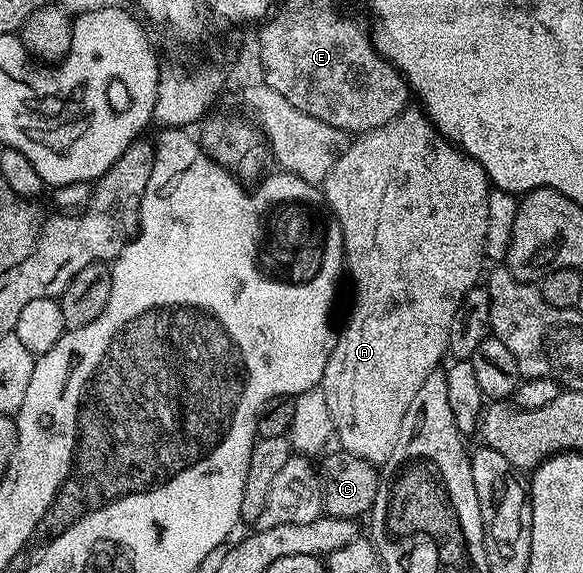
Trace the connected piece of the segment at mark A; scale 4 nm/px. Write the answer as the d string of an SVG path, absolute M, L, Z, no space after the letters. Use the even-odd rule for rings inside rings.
M408 108L395 117L392 122L367 134L360 134L348 145L341 160L333 164L329 176L321 183L323 200L333 215L333 220L341 228L343 237L343 256L345 270L351 274L351 290L355 295L351 298L351 311L347 314L347 323L338 331L335 347L329 356L329 364L325 364L321 389L325 396L325 404L329 404L329 416L335 425L334 437L342 449L353 456L372 464L382 464L389 460L393 448L397 444L397 436L401 436L401 420L405 420L405 412L409 412L409 403L421 384L431 374L440 369L439 361L448 353L449 324L453 324L453 316L464 298L480 281L485 265L485 232L489 224L489 204L487 195L489 183L485 168L477 164L468 154L464 154L454 142L448 142L431 124L431 119L419 108Z

